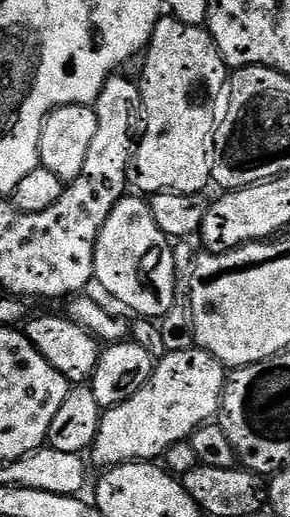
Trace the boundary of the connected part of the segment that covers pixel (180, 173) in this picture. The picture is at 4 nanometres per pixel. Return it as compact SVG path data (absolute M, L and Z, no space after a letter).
M174 17L160 18L146 53L145 73L139 83L139 92L143 98L142 114L145 116L143 140L140 143L138 140L134 148L131 166L127 169L127 182L134 190L135 187L139 190L136 192L147 197L156 195L158 191L176 191L186 195L206 192L206 187L212 186L211 160L217 130L215 102L222 91L224 94L229 83L229 68L223 61L223 54L219 52L219 46L210 31L203 27L185 25Z

